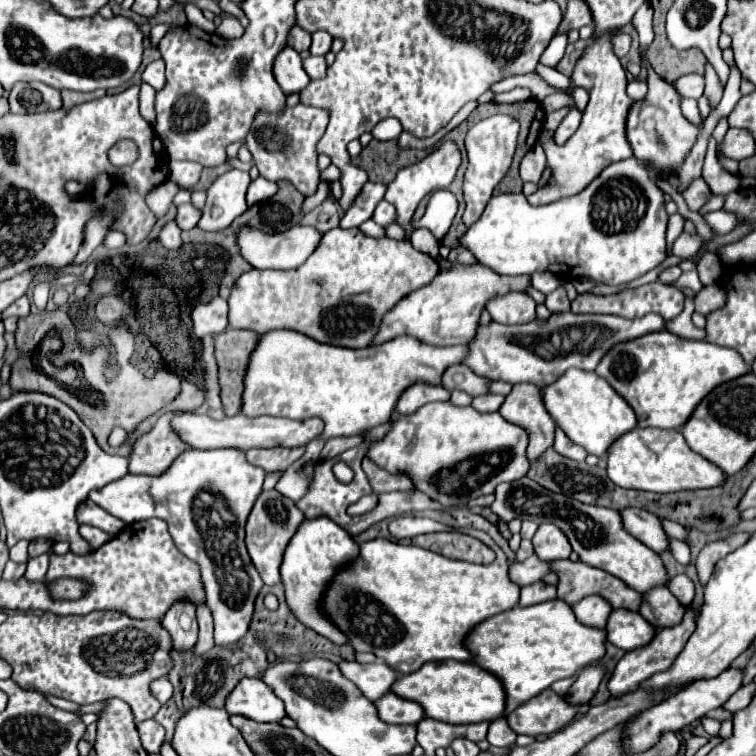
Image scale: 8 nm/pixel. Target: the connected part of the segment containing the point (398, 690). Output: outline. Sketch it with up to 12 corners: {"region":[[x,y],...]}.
{"region":[[427,662],[393,692],[449,724],[505,714],[503,684],[473,662]]}

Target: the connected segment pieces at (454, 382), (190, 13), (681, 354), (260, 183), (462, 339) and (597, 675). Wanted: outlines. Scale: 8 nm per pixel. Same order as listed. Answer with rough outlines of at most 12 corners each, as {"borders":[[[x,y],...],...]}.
{"borders":[[[465,364],[447,368],[443,386],[473,398],[489,394],[489,378]],[[186,2],[183,8],[189,24],[211,34],[214,22],[205,18],[195,4]],[[667,330],[613,346],[595,370],[641,428],[681,430],[737,350]],[[259,176],[247,190],[247,206],[277,194],[277,184]],[[453,262],[383,316],[373,344],[403,334],[469,344],[489,300],[531,276]],[[583,668],[565,700],[573,706],[589,704],[601,684],[605,668]]]}

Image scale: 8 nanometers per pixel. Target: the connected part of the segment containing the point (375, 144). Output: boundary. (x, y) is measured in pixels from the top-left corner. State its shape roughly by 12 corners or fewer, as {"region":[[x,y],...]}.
{"region":[[371,140],[353,162],[371,182],[389,184],[428,150]]}

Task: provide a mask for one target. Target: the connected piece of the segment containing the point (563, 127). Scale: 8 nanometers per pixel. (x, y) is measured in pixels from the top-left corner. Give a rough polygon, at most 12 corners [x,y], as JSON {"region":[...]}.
{"region":[[571,110],[555,130],[555,144],[567,142],[581,124],[581,112]]}

